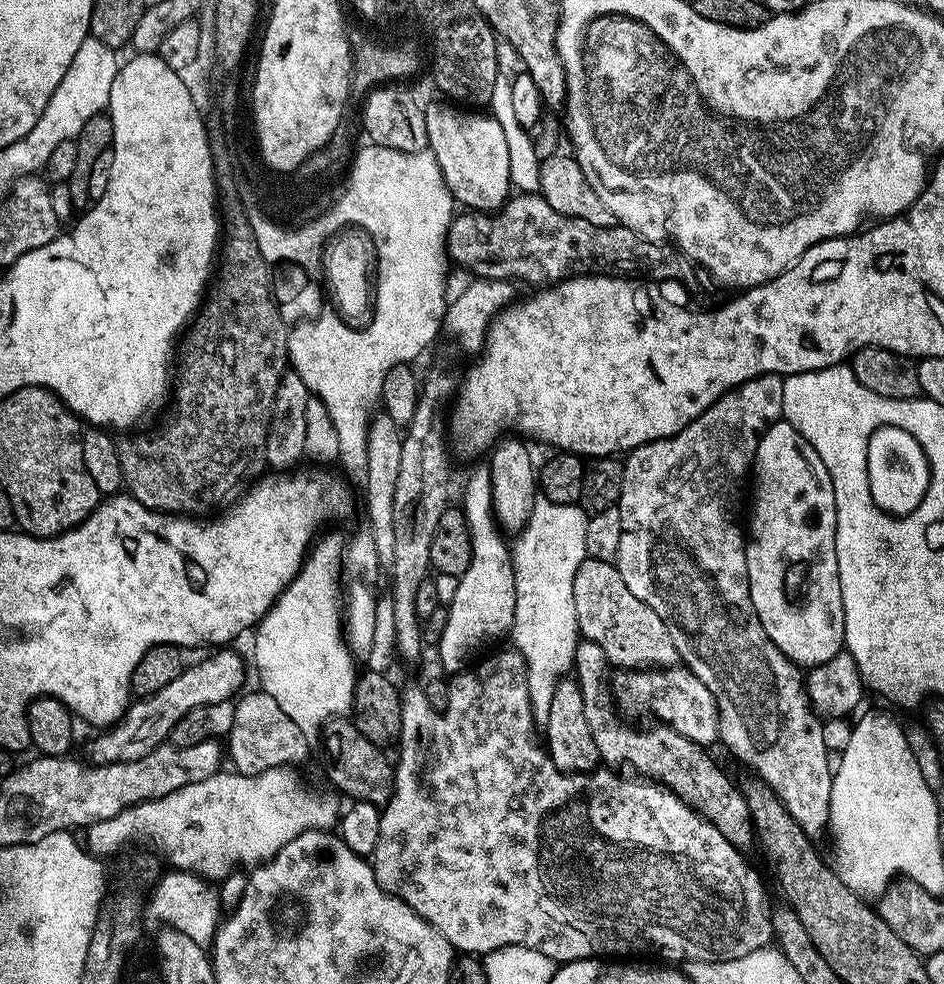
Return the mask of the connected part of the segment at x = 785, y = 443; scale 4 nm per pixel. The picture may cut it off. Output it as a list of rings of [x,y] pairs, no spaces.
[[[781,418],[776,423],[771,424],[762,434],[758,442],[756,451],[756,463],[754,465],[754,480],[756,485],[752,488],[752,517],[746,524],[746,543],[744,553],[746,554],[746,574],[748,575],[748,585],[750,586],[750,602],[754,602],[754,610],[758,614],[758,622],[762,622],[762,630],[774,642],[774,646],[786,654],[786,658],[801,669],[819,669],[820,665],[830,662],[844,648],[844,607],[842,606],[842,586],[838,578],[838,554],[836,553],[836,503],[834,502],[834,486],[830,482],[830,474],[826,466],[822,466],[822,458],[818,458],[818,450],[794,430],[788,421]]]

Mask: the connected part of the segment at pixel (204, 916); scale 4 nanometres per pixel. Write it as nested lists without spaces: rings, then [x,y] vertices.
[[[168,870],[168,873],[162,876],[155,881],[157,884],[152,897],[147,897],[147,919],[157,920],[157,925],[186,934],[186,938],[192,938],[201,946],[211,945],[216,936],[216,929],[222,923],[222,909],[217,889],[209,881],[195,876],[192,872]]]

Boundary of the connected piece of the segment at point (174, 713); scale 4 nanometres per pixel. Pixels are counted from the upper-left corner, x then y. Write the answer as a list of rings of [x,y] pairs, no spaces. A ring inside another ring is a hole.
[[[233,650],[213,652],[216,652],[213,656],[208,656],[197,664],[189,663],[184,672],[178,674],[174,682],[162,686],[158,694],[133,699],[117,724],[103,729],[89,742],[87,759],[94,764],[134,762],[165,743],[171,737],[174,726],[178,726],[178,722],[183,716],[190,714],[190,710],[198,710],[198,706],[210,706],[210,702],[232,700],[245,687],[245,657]]]

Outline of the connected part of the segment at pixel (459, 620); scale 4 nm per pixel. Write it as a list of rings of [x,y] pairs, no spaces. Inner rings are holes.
[[[487,467],[472,468],[464,480],[464,504],[462,511],[472,543],[471,567],[458,579],[458,590],[454,590],[454,602],[446,605],[448,621],[444,624],[444,633],[440,636],[440,664],[455,674],[469,667],[475,652],[483,653],[488,640],[499,636],[507,637],[514,626],[514,566],[512,548],[504,539],[492,513],[494,497],[492,495],[492,473]]]

